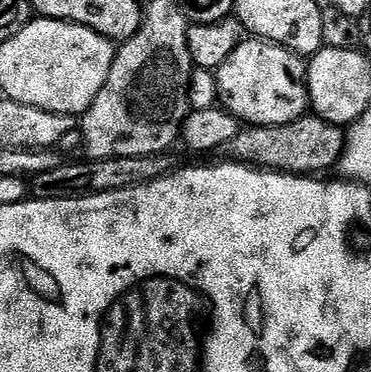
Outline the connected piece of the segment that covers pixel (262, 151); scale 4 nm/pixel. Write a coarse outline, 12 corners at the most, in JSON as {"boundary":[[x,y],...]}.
{"boundary":[[306,113],[246,126],[232,162],[317,177],[338,166],[346,128]]}

